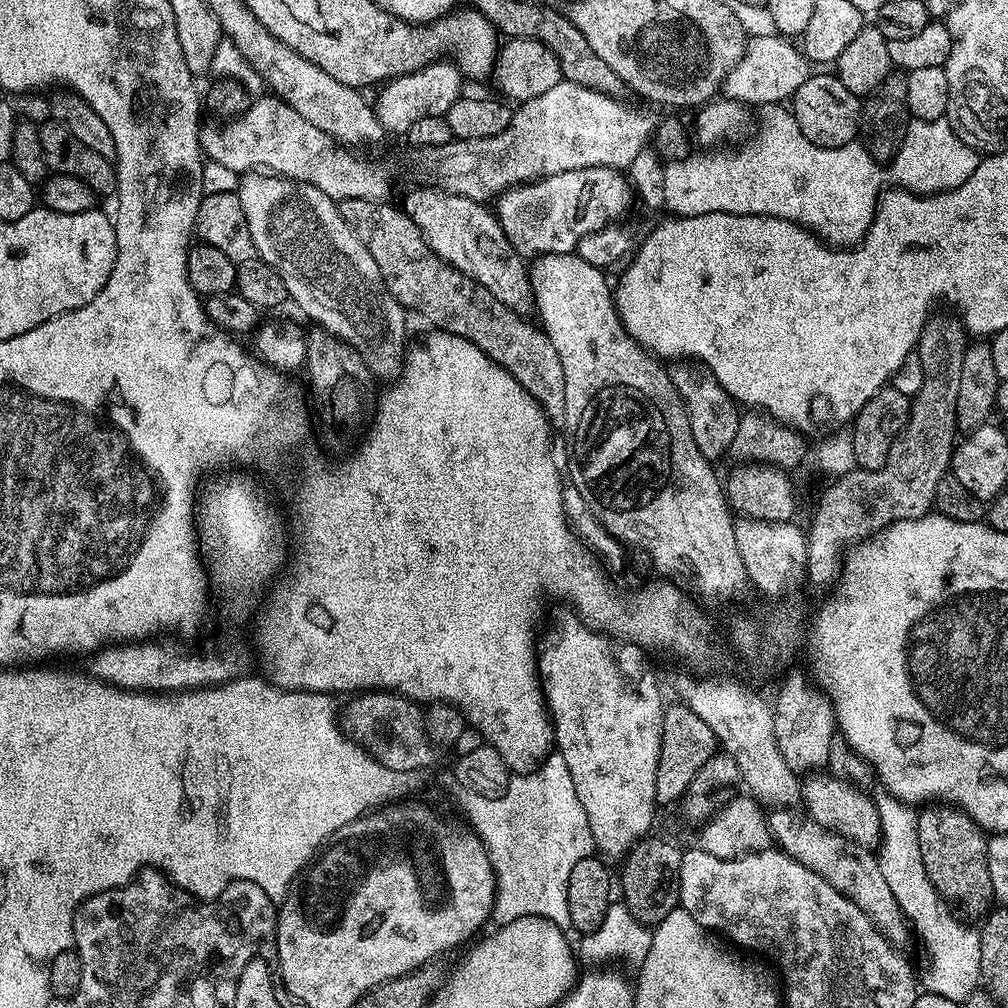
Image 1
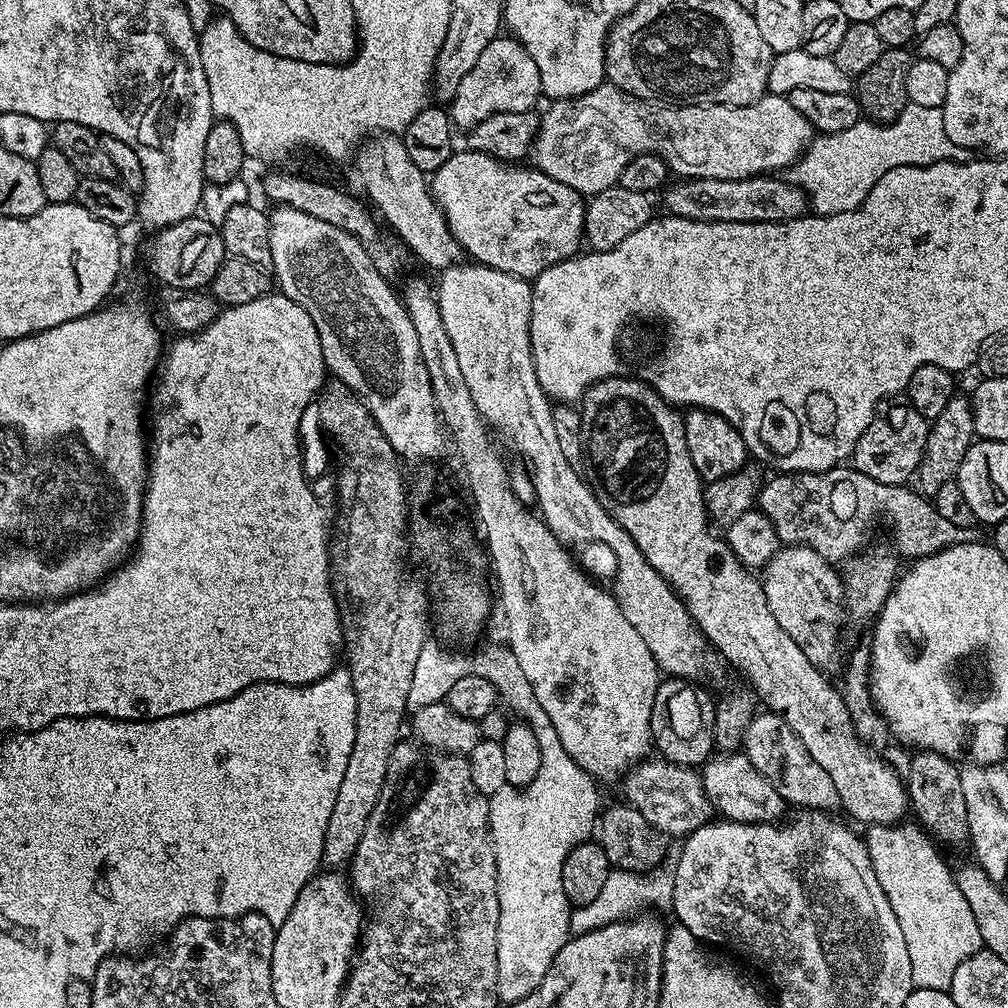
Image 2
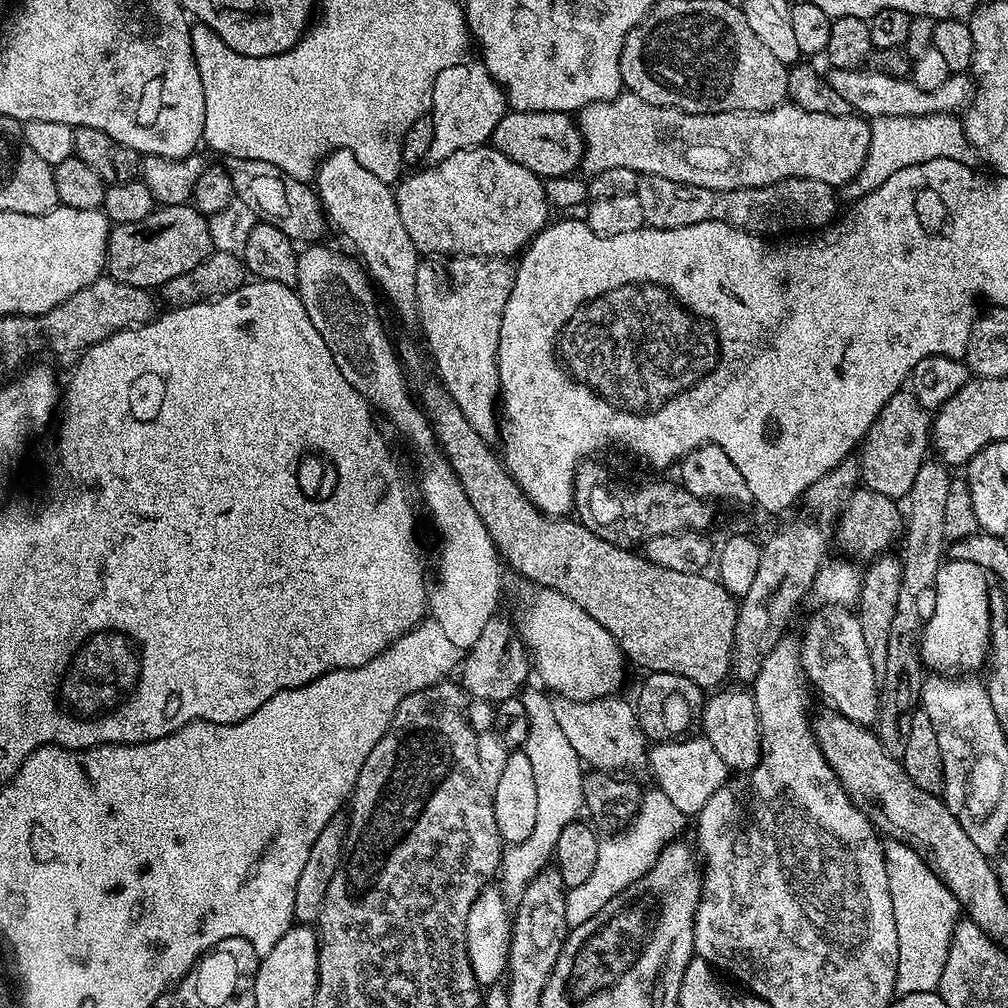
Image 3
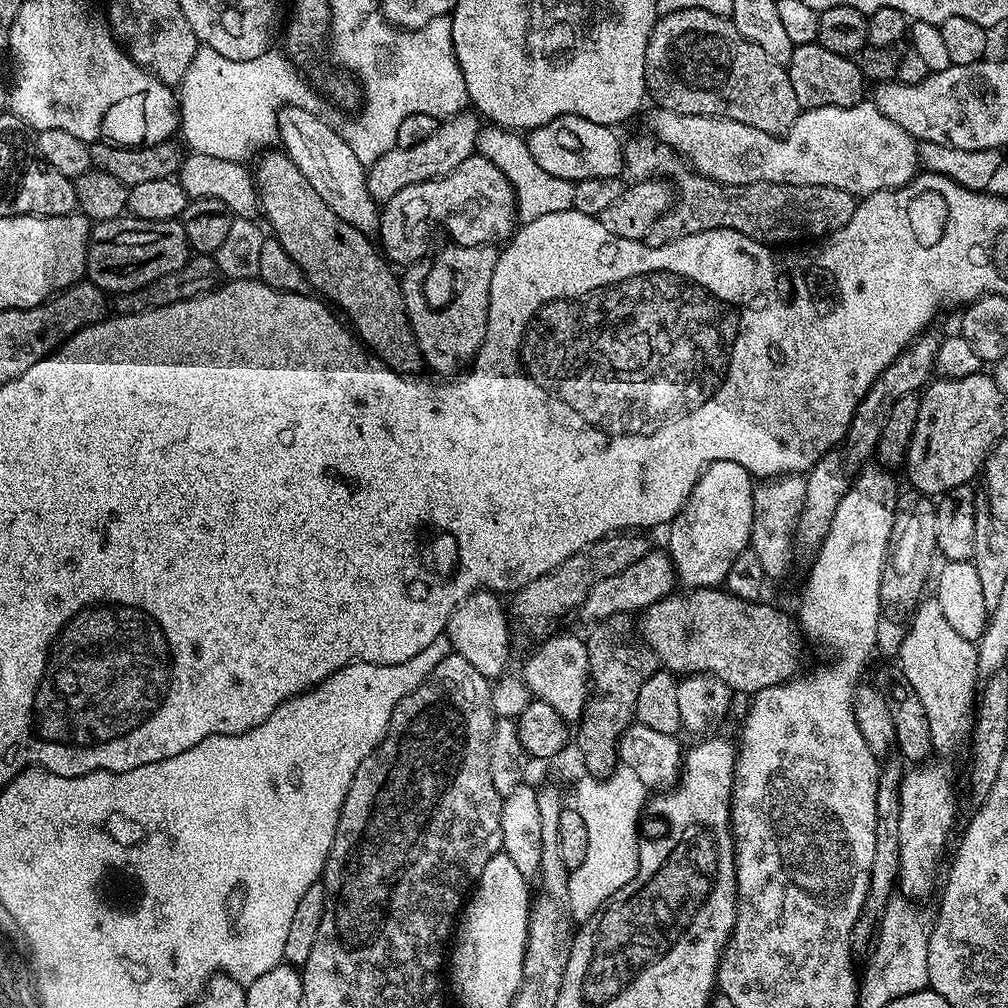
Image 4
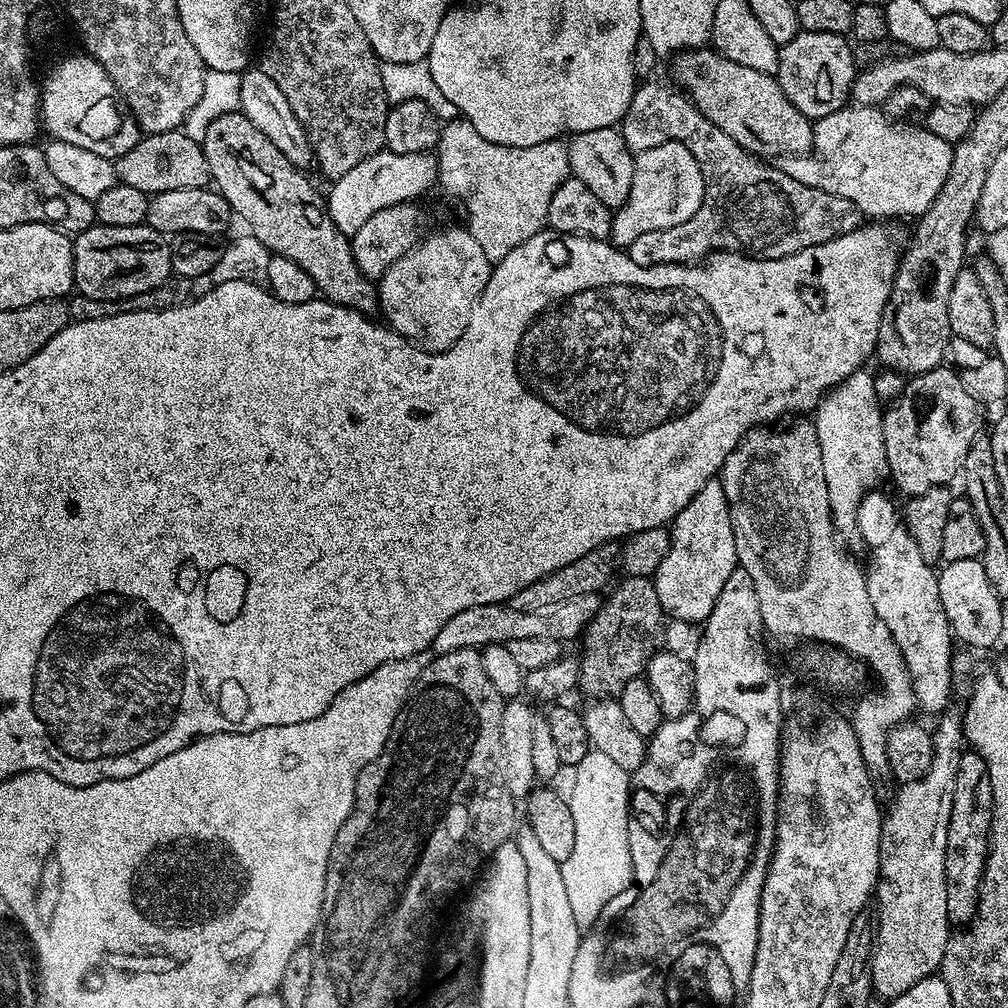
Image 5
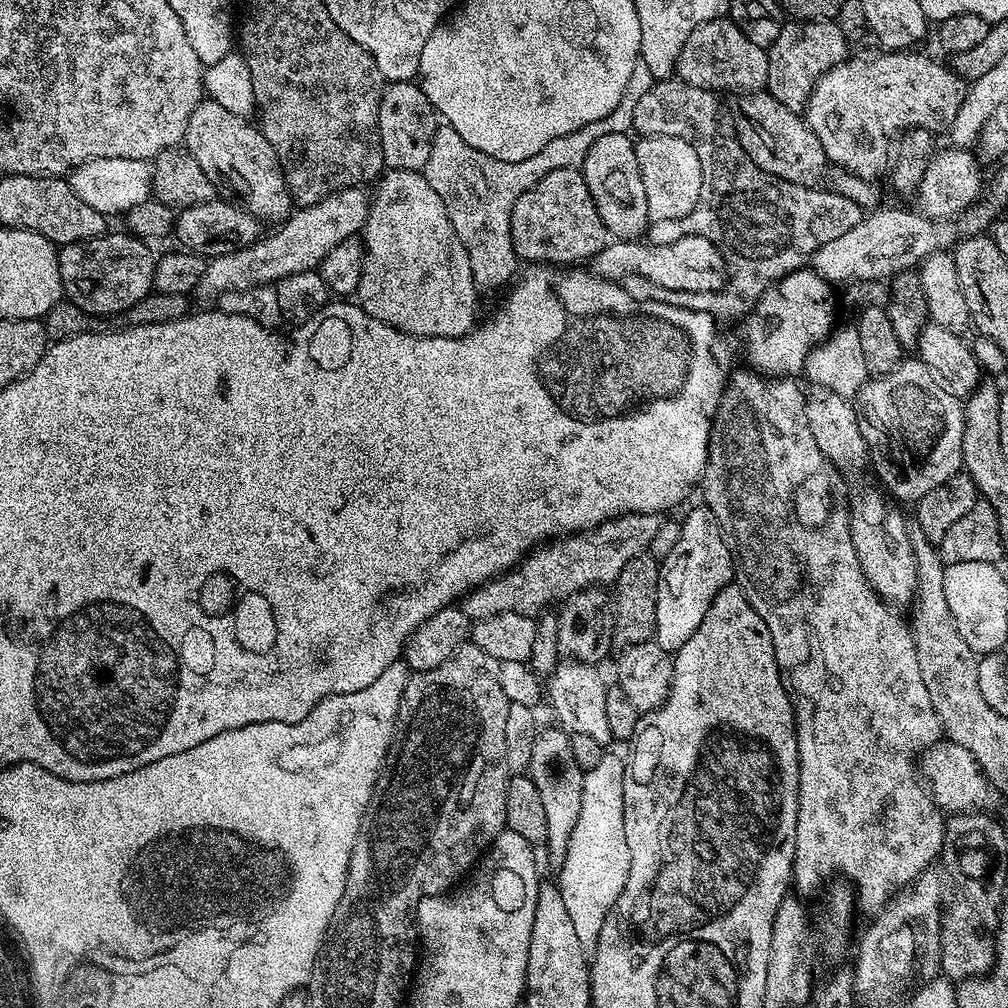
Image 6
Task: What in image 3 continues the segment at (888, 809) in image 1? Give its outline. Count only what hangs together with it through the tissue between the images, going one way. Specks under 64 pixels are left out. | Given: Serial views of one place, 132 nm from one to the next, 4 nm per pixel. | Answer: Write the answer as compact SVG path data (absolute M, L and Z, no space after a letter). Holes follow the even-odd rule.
M888 840L884 844L884 861L886 878L890 882L890 902L894 906L894 922L898 926L896 991L900 996L937 991L942 966L946 966L946 954L950 954L952 935L962 916L960 903L908 844Z

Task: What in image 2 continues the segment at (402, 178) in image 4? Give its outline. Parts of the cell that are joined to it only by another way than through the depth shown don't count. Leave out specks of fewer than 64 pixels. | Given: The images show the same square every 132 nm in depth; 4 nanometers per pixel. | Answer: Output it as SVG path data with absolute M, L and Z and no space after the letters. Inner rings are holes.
M499 36L482 50L481 57L464 75L448 106L455 127L467 130L494 113L524 113L531 111L541 95L541 78L534 58L515 37Z

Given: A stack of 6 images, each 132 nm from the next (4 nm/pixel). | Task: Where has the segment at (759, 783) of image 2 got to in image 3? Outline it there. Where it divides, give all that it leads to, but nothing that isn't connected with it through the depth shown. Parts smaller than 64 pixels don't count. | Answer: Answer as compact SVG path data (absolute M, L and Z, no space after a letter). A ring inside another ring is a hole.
M696 734L693 740L689 738L673 738L656 742L648 749L648 768L656 779L658 790L682 810L685 818L695 817L706 806L710 794L718 790L730 779L730 770L726 762L718 755L718 750L710 746L703 735Z

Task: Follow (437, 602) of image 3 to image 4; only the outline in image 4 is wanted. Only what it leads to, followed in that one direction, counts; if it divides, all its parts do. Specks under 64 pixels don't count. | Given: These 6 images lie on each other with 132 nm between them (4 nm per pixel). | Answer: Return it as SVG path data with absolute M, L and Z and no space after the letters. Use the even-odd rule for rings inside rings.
M481 590L464 598L452 612L445 628L449 647L460 655L480 674L489 680L497 679L507 671L510 658L510 634L508 632L508 619L499 602L501 600L497 593Z

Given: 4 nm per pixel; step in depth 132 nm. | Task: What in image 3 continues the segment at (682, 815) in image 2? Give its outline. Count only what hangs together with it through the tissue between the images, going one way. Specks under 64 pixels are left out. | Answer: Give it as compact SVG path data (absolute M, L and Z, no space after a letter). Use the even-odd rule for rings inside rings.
M619 695L603 696L597 700L568 700L556 696L552 700L554 718L566 733L574 754L589 769L613 774L636 774L648 768L650 741L640 727L640 717L631 703L620 700Z

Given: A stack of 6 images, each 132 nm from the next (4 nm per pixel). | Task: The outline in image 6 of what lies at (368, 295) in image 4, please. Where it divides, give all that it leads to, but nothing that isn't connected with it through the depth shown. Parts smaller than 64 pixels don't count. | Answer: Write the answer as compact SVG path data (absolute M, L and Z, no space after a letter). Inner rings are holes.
M207 98L190 114L182 144L206 170L206 178L229 201L235 202L261 222L276 220L283 222L292 215L294 201L288 184L284 181L284 169L274 154L274 146L266 142L263 132L255 123L238 114L230 114L226 106ZM225 192L225 193L224 193Z

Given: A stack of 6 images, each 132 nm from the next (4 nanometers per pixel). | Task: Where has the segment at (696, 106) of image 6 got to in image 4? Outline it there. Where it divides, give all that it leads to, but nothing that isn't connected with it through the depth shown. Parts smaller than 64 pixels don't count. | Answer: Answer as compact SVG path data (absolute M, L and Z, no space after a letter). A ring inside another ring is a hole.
M648 140L641 144L625 143L623 150L624 166L633 181L664 178L669 175L667 172L672 172L674 203L666 214L658 218L658 222L654 222L654 226L650 226L643 238L644 243L652 248L666 246L702 230L719 228L738 230L738 234L746 234L769 246L792 246L797 242L823 238L846 226L858 203L857 197L834 186L794 186L778 182L719 184L685 166L667 145Z

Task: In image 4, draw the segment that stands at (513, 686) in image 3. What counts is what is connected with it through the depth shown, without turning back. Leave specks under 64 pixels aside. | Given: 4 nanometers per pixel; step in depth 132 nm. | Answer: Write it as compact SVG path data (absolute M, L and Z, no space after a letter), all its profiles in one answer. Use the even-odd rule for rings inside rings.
M631 531L617 532L604 537L596 544L591 544L583 552L574 554L550 574L530 582L525 588L515 593L511 597L511 615L516 615L532 632L551 633L552 623L562 619L571 608L579 609L584 599L590 594L590 590L593 590L598 582L610 578L611 575L621 574L622 570L634 565L634 562L638 562L650 551L650 544L640 536L643 535L633 534Z

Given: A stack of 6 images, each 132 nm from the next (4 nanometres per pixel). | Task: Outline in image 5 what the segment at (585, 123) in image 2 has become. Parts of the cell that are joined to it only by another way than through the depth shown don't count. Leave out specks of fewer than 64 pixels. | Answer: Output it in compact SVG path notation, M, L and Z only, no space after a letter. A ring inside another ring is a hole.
M845 106L834 114L826 114L826 118L815 121L812 130L811 152L805 152L802 156L779 157L778 166L786 174L790 174L790 178L794 178L794 182L802 182L802 186L814 186L814 190L826 190L826 194L838 194L838 198L846 198L846 202L854 202L854 206L865 217L912 216L911 218L919 218L931 206L934 198L938 198L938 192L942 190L942 184L946 182L946 176L950 174L953 145L949 141L938 138L938 134L934 134L926 126L920 126L920 128L910 128L909 126L910 124L906 122L897 123L887 112L876 106Z

